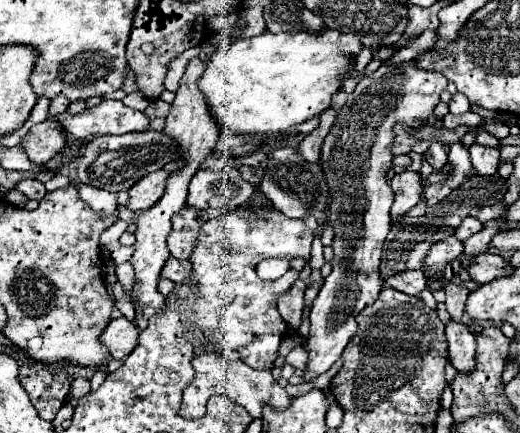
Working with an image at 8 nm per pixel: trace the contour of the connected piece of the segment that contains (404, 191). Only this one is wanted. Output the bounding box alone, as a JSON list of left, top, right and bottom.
[390,171,422,221]

